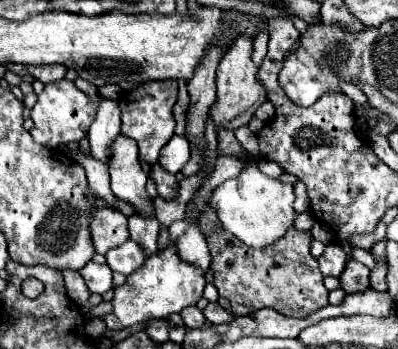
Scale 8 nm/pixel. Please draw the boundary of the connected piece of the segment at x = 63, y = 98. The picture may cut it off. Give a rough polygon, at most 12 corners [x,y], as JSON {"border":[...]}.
{"border":[[63,78],[31,110],[31,136],[47,148],[79,142],[97,100]]}

